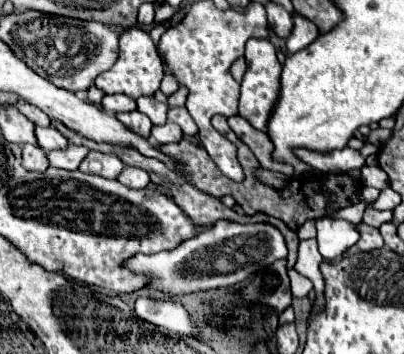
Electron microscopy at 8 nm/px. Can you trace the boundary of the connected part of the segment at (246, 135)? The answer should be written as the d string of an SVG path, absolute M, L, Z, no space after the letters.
M231 116L229 118L229 126L231 130L239 136L239 140L243 140L251 152L257 156L257 160L261 162L263 168L273 170L273 172L281 172L285 176L293 176L293 166L285 164L285 162L277 162L273 160L273 142L269 140L267 134L255 130L245 118L241 116Z

